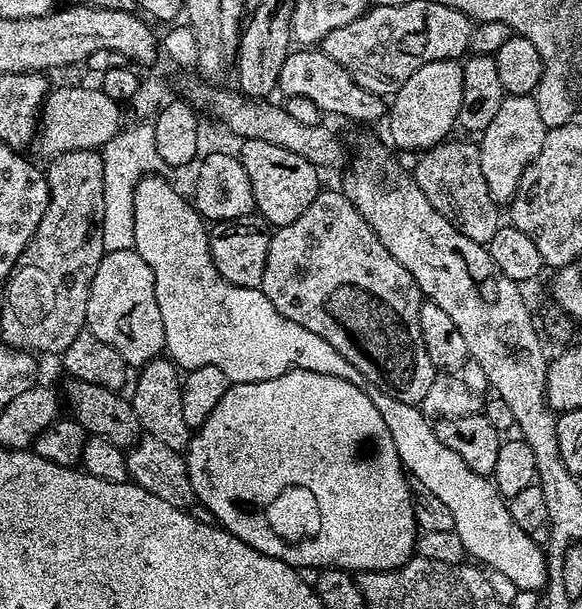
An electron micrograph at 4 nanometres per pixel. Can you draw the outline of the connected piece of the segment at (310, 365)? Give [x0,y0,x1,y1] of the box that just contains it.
[134,175,548,590]

